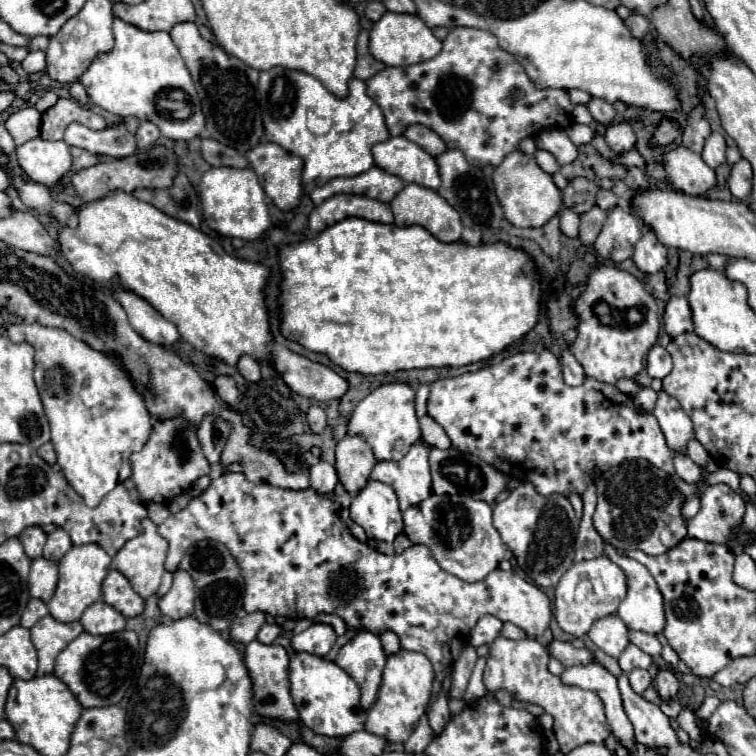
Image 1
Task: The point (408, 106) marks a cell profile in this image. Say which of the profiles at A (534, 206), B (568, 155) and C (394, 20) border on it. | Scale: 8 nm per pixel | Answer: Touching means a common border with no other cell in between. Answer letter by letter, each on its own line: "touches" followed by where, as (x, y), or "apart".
A: touches (505, 156)
B: touches (549, 128)
C: touches (419, 62)

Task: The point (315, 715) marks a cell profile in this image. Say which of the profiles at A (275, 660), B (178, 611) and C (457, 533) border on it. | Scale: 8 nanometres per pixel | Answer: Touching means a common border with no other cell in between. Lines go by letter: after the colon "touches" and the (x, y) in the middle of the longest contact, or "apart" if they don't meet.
A: touches (290, 690)
B: apart
C: apart

